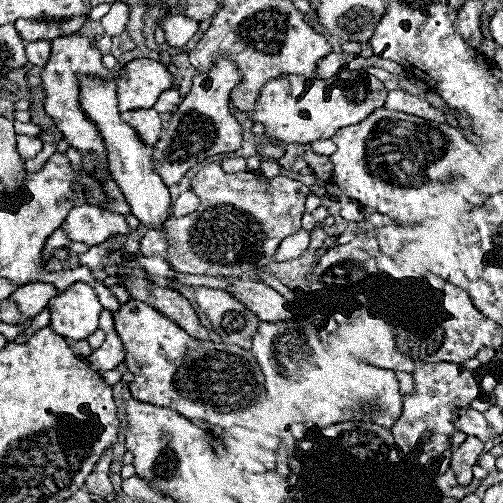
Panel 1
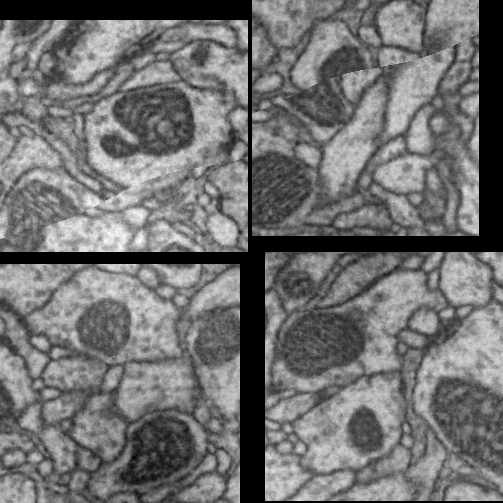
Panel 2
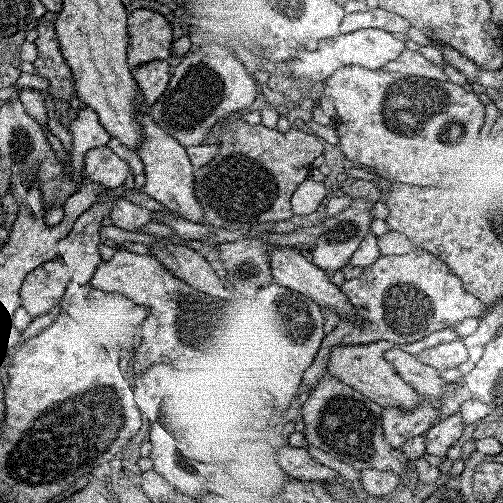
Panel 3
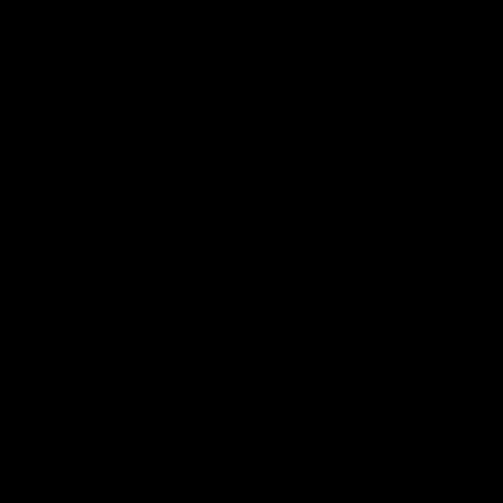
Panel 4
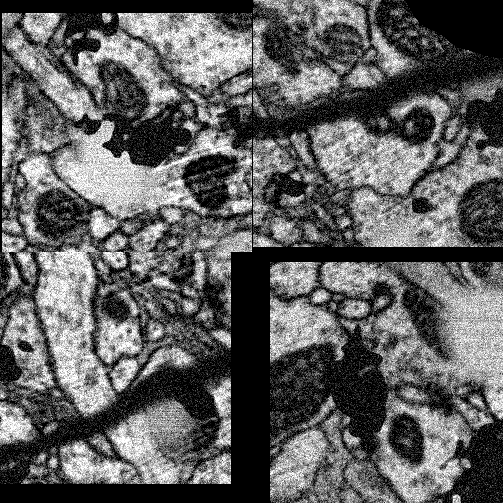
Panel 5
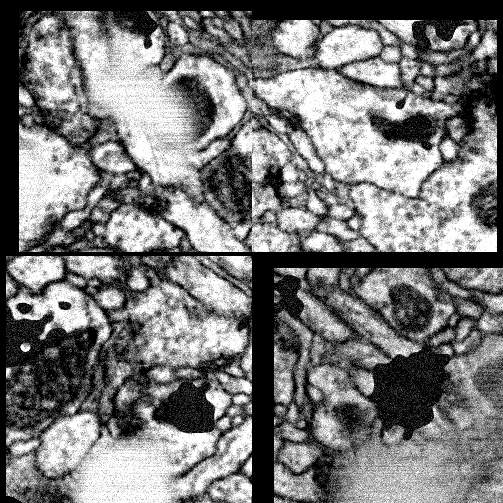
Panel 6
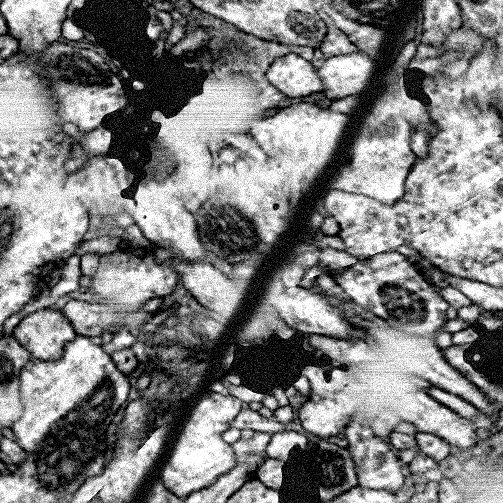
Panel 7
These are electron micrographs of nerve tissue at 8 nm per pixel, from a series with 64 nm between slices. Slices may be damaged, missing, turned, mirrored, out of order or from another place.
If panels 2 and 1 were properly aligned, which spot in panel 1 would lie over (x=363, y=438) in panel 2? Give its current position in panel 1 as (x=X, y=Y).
(x=170, y=473)

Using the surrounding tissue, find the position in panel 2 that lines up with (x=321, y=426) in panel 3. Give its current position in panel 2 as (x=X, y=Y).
(x=186, y=448)

